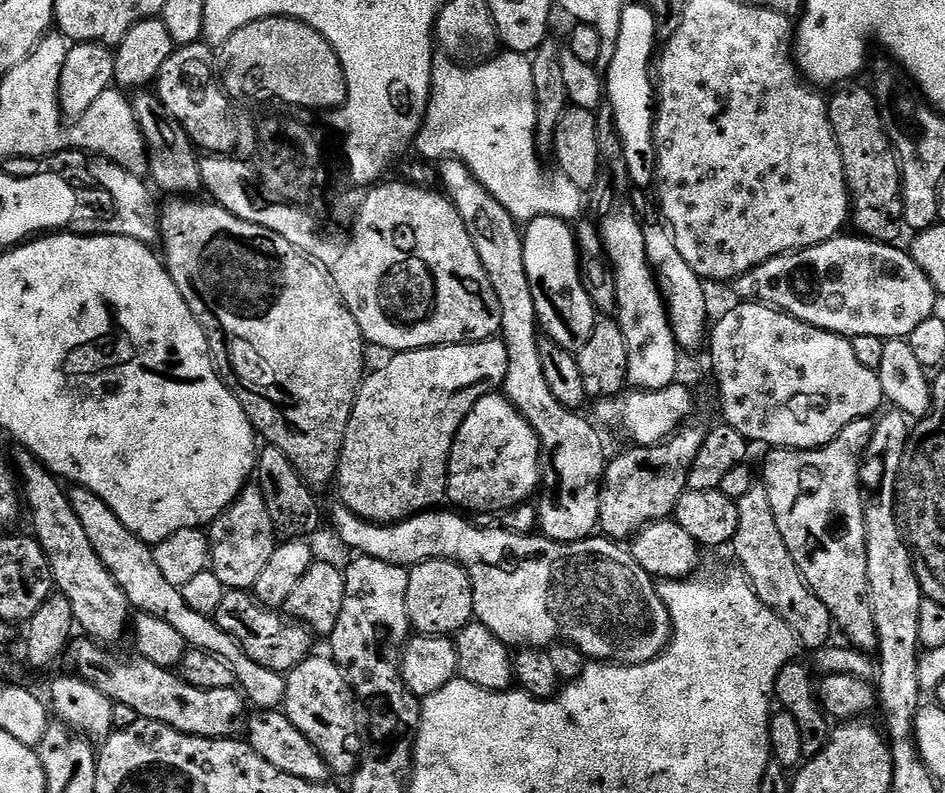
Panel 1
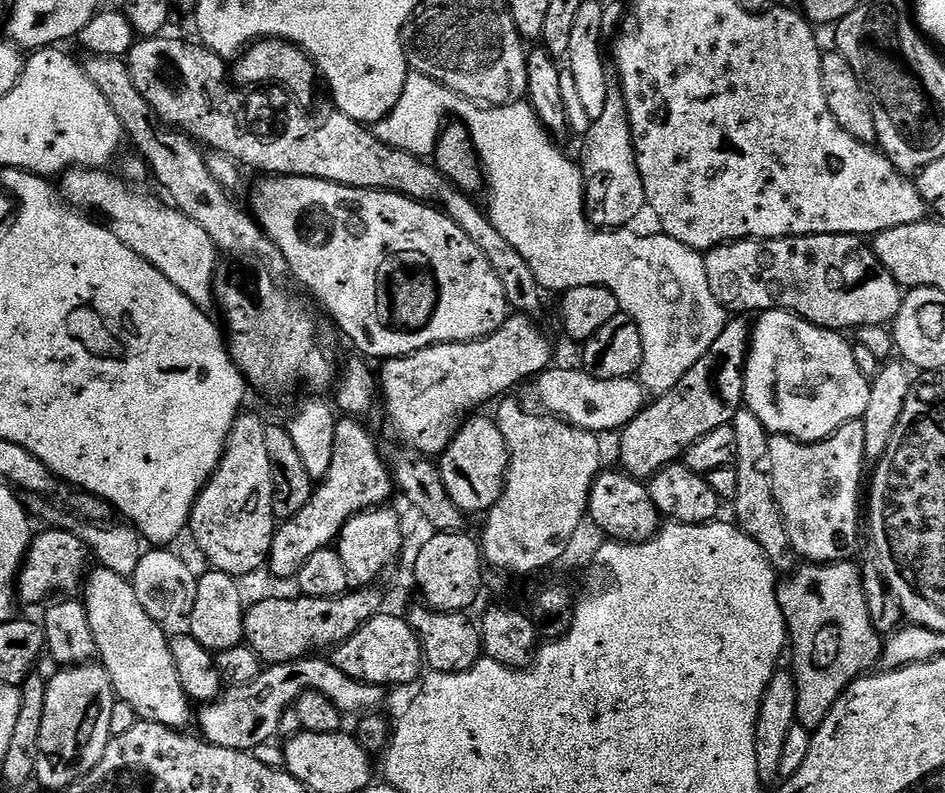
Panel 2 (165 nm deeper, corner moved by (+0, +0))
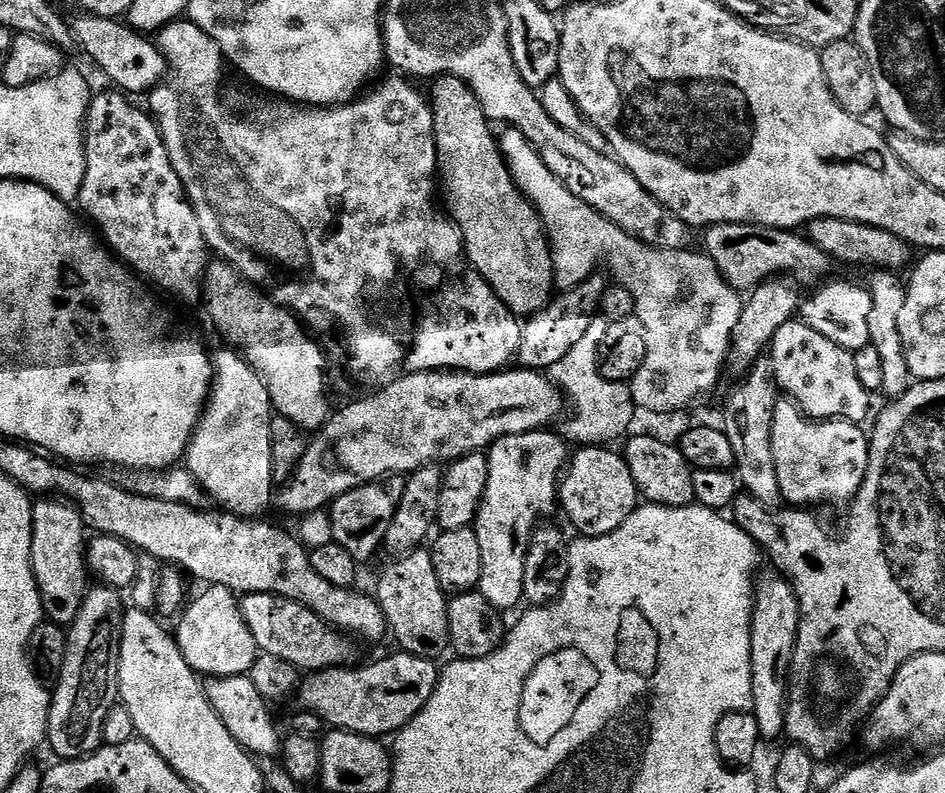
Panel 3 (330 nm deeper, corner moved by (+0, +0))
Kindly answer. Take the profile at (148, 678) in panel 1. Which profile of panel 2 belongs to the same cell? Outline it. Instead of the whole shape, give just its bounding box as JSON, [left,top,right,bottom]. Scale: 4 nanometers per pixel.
[198,658,385,752]

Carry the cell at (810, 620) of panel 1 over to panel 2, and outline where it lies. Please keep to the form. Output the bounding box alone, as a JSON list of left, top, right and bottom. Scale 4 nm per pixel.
[731,408,798,574]

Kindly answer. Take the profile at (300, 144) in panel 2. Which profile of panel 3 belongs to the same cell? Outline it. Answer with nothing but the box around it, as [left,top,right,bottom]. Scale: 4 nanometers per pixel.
[71,14,168,94]

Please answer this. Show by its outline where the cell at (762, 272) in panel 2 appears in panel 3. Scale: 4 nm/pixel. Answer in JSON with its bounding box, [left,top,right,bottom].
[703,224,830,294]

